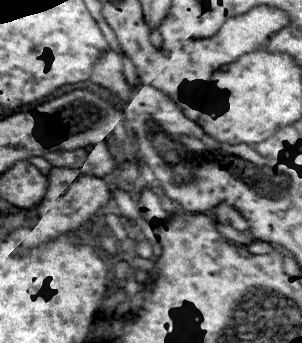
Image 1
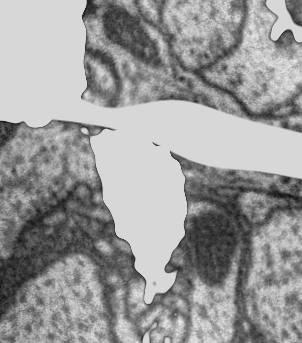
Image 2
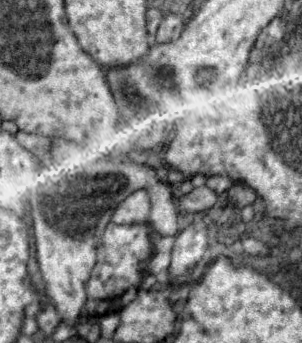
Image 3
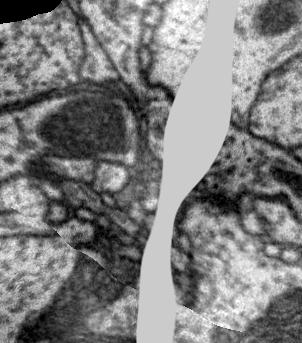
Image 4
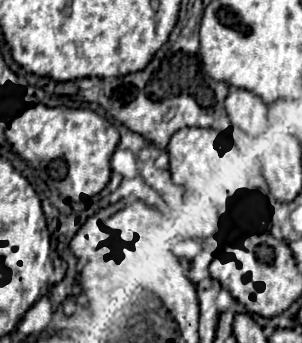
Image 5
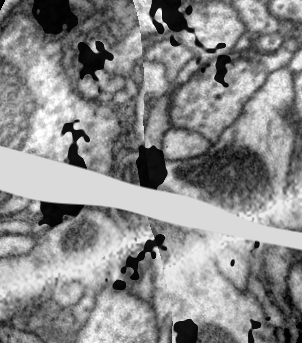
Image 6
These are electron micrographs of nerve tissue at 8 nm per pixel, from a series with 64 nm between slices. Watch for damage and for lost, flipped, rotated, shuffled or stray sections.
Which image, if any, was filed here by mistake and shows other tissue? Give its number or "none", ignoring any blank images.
5

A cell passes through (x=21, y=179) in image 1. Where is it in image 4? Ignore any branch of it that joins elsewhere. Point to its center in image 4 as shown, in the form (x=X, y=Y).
(x=20, y=200)

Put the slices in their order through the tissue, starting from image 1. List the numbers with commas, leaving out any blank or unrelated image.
1, 2, 4, 3, 6

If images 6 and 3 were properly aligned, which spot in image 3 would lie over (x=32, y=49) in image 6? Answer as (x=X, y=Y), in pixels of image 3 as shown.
(x=288, y=193)

